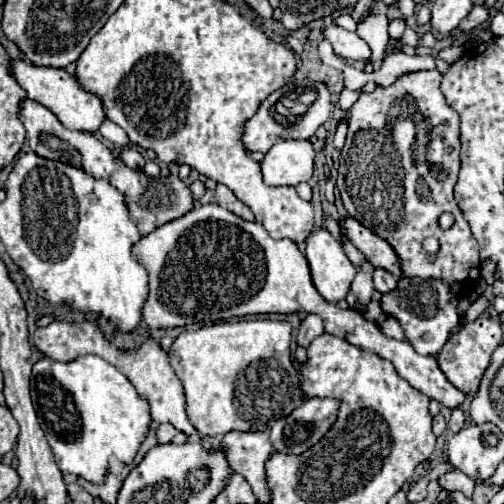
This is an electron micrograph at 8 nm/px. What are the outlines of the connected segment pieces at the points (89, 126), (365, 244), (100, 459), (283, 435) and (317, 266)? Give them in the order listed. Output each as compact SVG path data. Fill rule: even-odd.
M10 58L8 72L16 78L16 82L26 90L28 98L34 102L40 102L48 110L52 110L58 120L70 128L70 130L82 130L82 132L96 132L98 126L104 120L104 110L92 92L84 90L74 74L68 74L64 68L44 68L24 62L22 58Z
M348 218L342 224L344 234L350 238L350 242L374 264L374 268L382 268L386 272L390 272L396 278L402 278L402 266L400 266L400 258L394 252L394 248L382 240L378 234L370 232L368 228L364 228L358 220Z
M96 354L80 356L70 364L62 364L52 358L40 358L32 368L30 392L40 428L48 438L48 444L54 452L60 470L84 478L92 484L104 484L110 456L116 456L122 464L132 464L136 452L140 450L140 444L148 436L152 422L148 400L136 392L132 382L116 366Z
M308 398L290 416L280 418L270 428L276 452L302 454L314 446L334 424L338 402L330 398Z
M326 228L312 232L306 240L306 260L316 290L328 302L344 300L356 268L344 254L340 242Z

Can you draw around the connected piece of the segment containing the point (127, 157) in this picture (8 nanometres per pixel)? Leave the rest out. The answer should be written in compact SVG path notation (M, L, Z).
M120 148L120 156L124 160L124 164L132 170L144 170L144 156L138 152L138 150L126 150L126 148Z

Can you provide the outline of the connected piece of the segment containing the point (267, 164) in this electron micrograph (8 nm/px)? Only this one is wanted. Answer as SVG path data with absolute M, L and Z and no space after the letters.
M284 140L270 148L262 160L268 186L296 186L308 182L314 172L314 148L310 140Z

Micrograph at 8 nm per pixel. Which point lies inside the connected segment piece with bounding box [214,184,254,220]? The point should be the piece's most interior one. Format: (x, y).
(224, 197)

